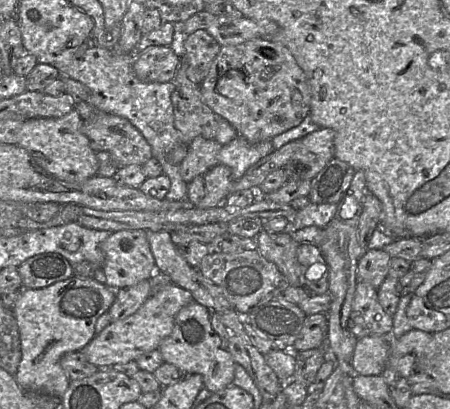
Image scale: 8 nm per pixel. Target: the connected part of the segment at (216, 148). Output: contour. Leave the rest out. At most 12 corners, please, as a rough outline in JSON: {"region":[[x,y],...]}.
{"region":[[194,138],[180,164],[189,183],[218,165],[215,139]]}

